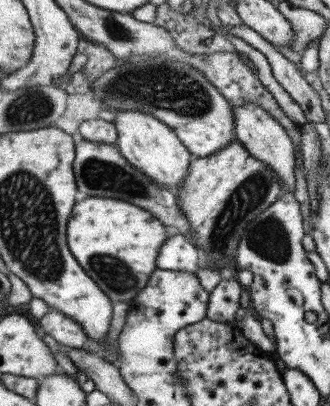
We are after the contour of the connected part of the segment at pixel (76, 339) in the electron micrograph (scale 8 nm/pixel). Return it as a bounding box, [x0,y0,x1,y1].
[36,308,90,349]

